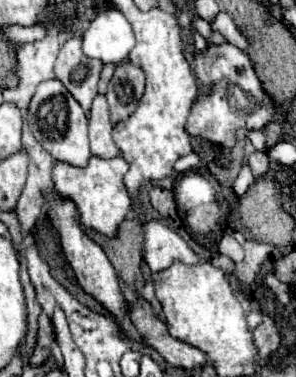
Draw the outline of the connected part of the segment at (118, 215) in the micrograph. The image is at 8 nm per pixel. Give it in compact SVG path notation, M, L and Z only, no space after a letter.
M91 157L87 167L73 167L69 163L57 161L53 167L53 183L55 193L59 199L71 199L77 205L79 221L85 227L91 227L107 237L115 235L115 227L127 217L127 211L131 209L131 199L127 195L127 189L123 185L123 177L129 169L129 163L123 157L113 159L101 159Z

